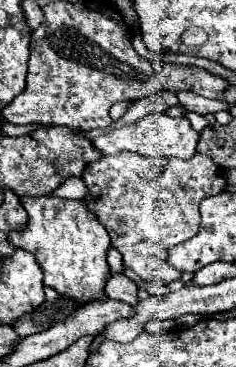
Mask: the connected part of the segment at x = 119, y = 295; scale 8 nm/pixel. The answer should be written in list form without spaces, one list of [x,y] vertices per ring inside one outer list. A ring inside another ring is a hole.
[[[110,273],[110,279],[106,283],[106,297],[136,305],[138,303],[136,291],[138,291],[136,283],[128,279],[124,273]]]

